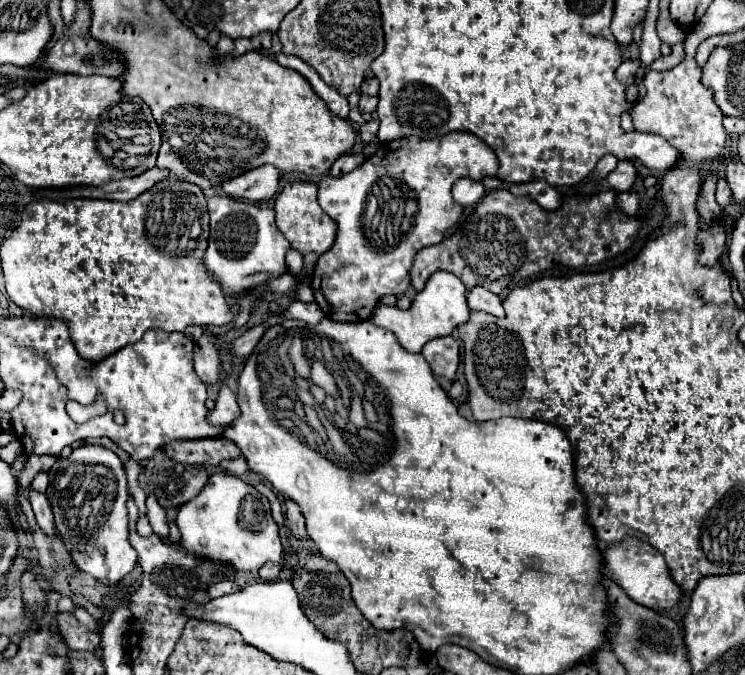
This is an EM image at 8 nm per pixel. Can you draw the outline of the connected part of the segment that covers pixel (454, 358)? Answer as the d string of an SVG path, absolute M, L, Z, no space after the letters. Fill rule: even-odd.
M439 337L429 341L421 355L431 365L435 377L443 377L453 383L459 367L459 343L453 337Z

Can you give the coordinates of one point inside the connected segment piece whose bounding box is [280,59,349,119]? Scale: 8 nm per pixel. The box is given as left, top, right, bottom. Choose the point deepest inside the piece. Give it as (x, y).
(337, 103)

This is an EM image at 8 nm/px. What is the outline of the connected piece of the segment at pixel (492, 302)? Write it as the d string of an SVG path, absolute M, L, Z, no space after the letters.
M473 287L469 291L469 295L467 295L467 303L475 311L485 311L485 313L491 313L495 317L505 317L505 311L503 311L503 305L501 305L501 297L491 293L485 287Z

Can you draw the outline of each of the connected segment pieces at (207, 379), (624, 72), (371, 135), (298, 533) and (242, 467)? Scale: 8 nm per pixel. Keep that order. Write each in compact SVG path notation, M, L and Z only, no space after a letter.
M203 329L201 337L195 341L193 367L205 385L215 385L219 379L219 371L221 371L221 357L217 351L217 343L213 339L205 337L205 333L207 331Z
M627 59L619 65L617 69L617 79L625 85L633 85L635 83L635 73L641 67L641 59Z
M365 121L361 125L361 141L371 143L377 137L377 129L379 129L379 121Z
M287 499L285 501L285 505L287 505L287 511L285 511L285 519L287 519L287 527L291 529L291 533L297 537L297 539L305 539L305 535L307 535L307 531L305 531L305 521L303 521L303 515L301 515L301 511L299 511L299 507L291 501L291 499Z
M243 455L235 460L223 461L220 464L220 467L227 473L235 475L237 477L240 477L248 470L248 465Z

